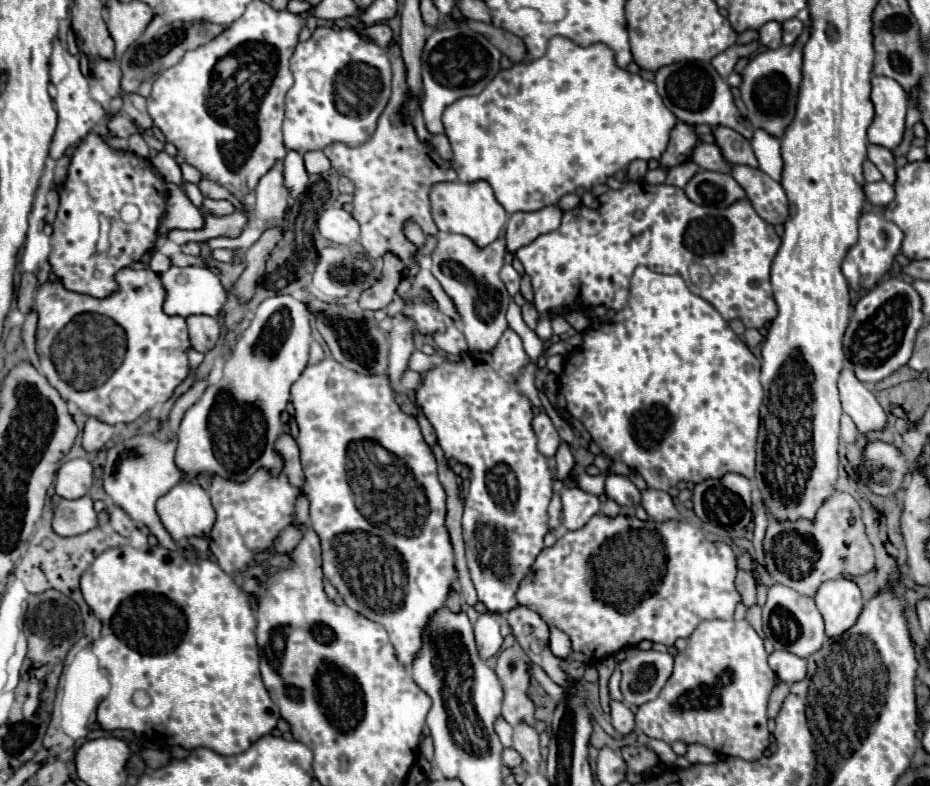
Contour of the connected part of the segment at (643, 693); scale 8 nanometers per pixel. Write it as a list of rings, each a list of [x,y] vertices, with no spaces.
[[[654,649],[650,651],[636,651],[626,657],[618,665],[622,671],[622,683],[620,691],[626,705],[644,705],[660,693],[668,677],[672,675],[674,659],[670,653],[658,653]]]

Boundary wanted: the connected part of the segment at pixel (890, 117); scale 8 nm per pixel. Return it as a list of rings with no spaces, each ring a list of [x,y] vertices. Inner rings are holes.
[[[872,77],[872,103],[876,109],[874,121],[868,127],[868,141],[886,149],[898,147],[904,135],[906,119],[906,93],[890,77]]]

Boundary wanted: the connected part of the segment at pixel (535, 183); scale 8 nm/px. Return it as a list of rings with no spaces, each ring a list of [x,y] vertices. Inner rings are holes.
[[[552,37],[544,57],[534,59],[532,63],[516,63],[510,69],[502,69],[492,79],[492,83],[488,83],[488,87],[484,87],[484,91],[480,95],[460,97],[456,103],[448,105],[446,111],[444,111],[442,121],[444,121],[446,135],[448,135],[450,145],[452,145],[452,153],[454,153],[452,161],[454,161],[458,179],[460,181],[476,181],[476,179],[488,181],[492,185],[492,189],[494,189],[494,195],[496,195],[498,203],[510,215],[516,213],[516,211],[538,211],[542,207],[556,205],[562,195],[574,193],[574,189],[578,189],[578,187],[590,189],[592,185],[606,183],[608,177],[612,177],[616,171],[620,171],[626,165],[630,165],[634,159],[644,159],[644,161],[660,159],[660,155],[664,153],[664,149],[668,145],[670,131],[678,123],[676,115],[660,99],[660,95],[656,91],[656,83],[642,79],[638,73],[628,73],[628,71],[616,67],[610,47],[604,47],[602,43],[592,45],[592,47],[578,47],[576,43],[572,43],[570,39],[564,39],[564,37]]]

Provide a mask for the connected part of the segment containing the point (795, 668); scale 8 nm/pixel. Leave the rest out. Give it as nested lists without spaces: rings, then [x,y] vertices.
[[[774,651],[768,657],[768,665],[776,673],[776,677],[786,683],[802,681],[806,675],[806,659],[792,655],[790,651]]]

